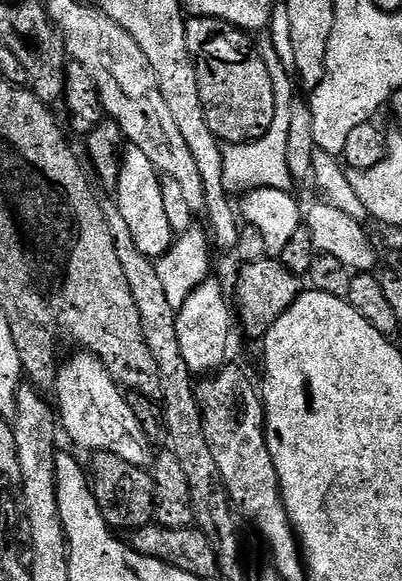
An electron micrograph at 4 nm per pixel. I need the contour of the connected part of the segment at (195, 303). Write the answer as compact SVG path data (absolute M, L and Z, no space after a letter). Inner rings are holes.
M205 279L177 311L176 341L180 345L180 357L184 357L184 365L188 365L191 376L194 377L205 377L220 371L228 363L226 350L230 347L232 303L228 298L228 291L225 291L216 279Z

